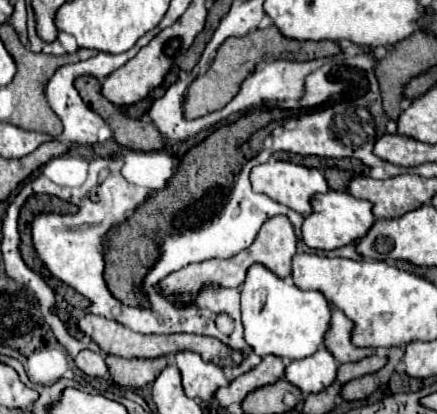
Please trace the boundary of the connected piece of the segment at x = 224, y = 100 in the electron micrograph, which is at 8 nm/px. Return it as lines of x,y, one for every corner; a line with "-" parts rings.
268,26
264,30
252,30
248,32
244,38
228,38
224,40
224,44
218,48
218,54
212,62
212,66
208,68
206,74
198,76
190,88
188,88
188,98
184,104
184,112
188,120
206,116
210,112
220,110
222,106
226,106
240,90
242,82
246,80
246,76
256,68
258,62
262,62
262,58
268,56
284,56
290,54
292,60
312,60
312,58
326,58
326,56
334,56
340,54
342,48
336,42
330,40
322,40
322,42
302,42
302,40
292,40
280,34
280,30
276,26

